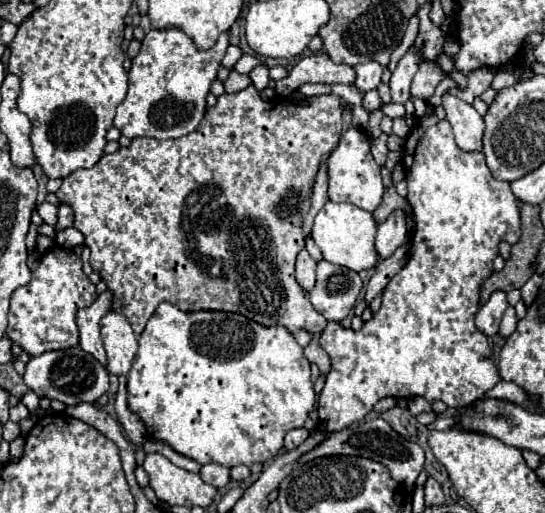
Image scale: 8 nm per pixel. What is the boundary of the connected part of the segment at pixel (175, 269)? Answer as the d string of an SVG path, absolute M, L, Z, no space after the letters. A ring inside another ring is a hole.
M248 86L236 94L224 94L218 98L218 104L206 110L204 122L192 132L178 140L156 140L156 138L134 138L128 148L120 148L114 154L104 154L98 164L94 164L88 170L76 170L70 176L64 178L60 190L56 192L58 200L62 204L70 204L74 210L74 228L84 234L84 244L92 250L90 264L94 272L100 274L100 278L106 282L108 290L112 292L112 310L120 312L128 318L132 324L132 330L136 336L142 334L148 318L154 314L156 306L160 302L170 302L176 308L184 312L194 310L222 310L222 312L238 312L246 318L252 318L254 322L260 322L264 326L284 326L290 332L296 332L300 328L308 330L324 330L328 324L326 318L314 310L310 304L308 292L296 282L294 278L294 262L296 254L304 248L304 232L302 232L302 220L304 214L310 210L310 194L316 178L316 166L336 148L340 140L342 130L342 100L338 96L314 96L306 102L286 102L286 100L262 100L260 92L254 86ZM202 198L210 198L202 206Z

